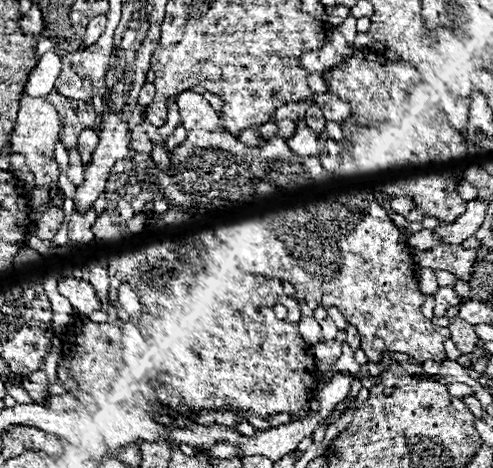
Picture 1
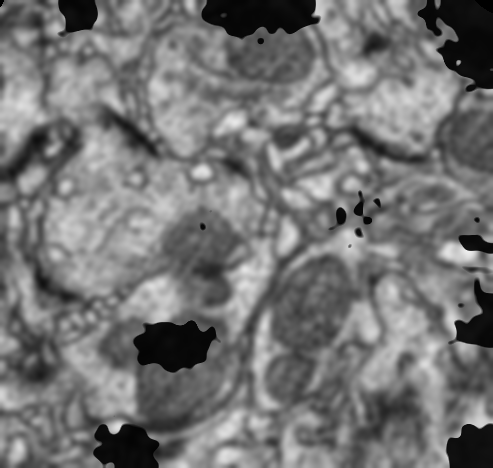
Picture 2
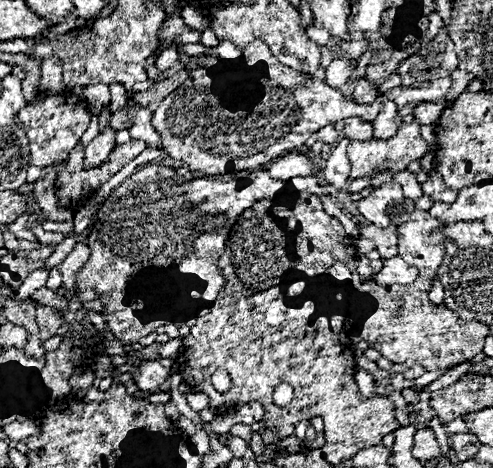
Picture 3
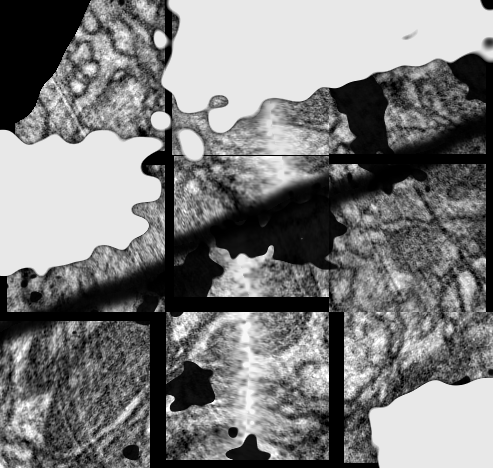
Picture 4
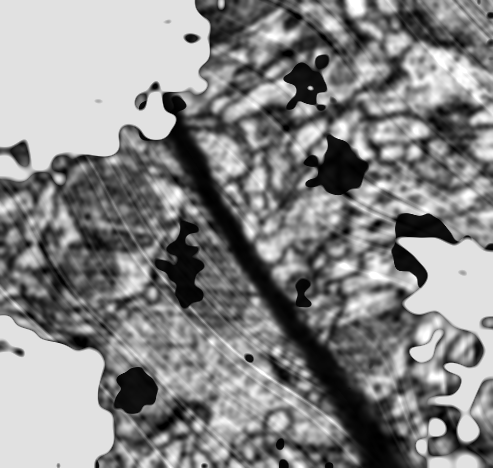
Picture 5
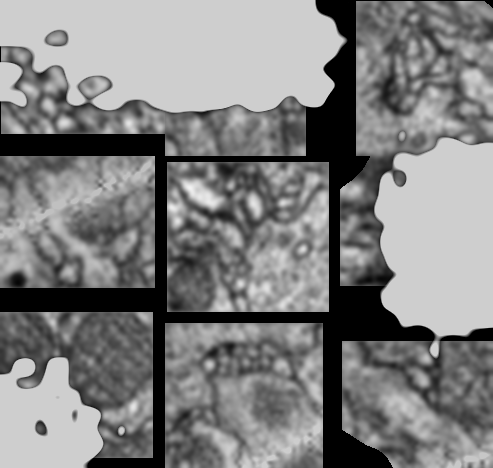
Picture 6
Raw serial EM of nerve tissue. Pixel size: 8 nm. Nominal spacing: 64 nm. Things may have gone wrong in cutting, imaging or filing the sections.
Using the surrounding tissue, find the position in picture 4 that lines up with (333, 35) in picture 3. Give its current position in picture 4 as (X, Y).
(367, 309)

